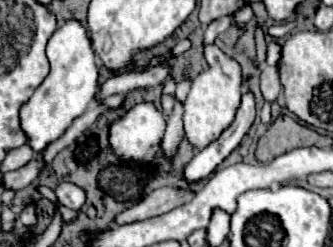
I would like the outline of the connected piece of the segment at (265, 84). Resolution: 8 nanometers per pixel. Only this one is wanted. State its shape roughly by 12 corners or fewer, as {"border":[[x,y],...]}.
{"border":[[262,66],[262,94],[274,102],[280,92],[278,68]]}

